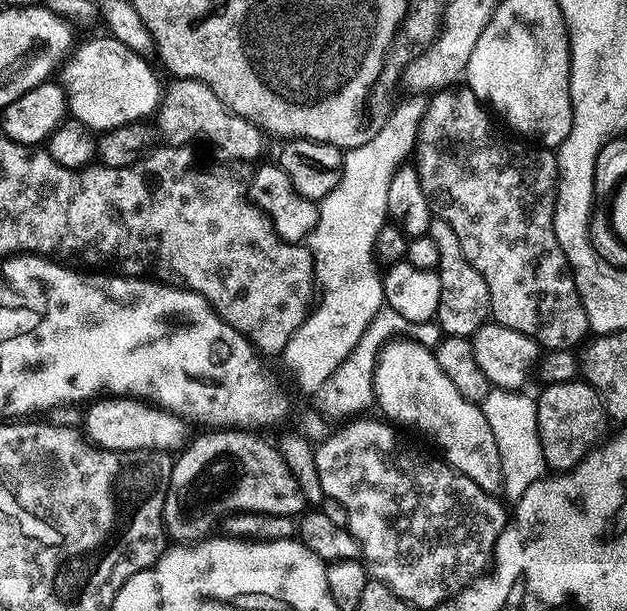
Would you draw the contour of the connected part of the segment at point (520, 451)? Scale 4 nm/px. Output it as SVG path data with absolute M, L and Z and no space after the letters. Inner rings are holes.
M492 388L480 405L484 412L484 420L488 420L488 425L492 427L492 436L496 436L496 448L500 448L501 493L507 494L510 500L517 500L548 470L536 420L537 401L533 397L529 398L522 390Z

